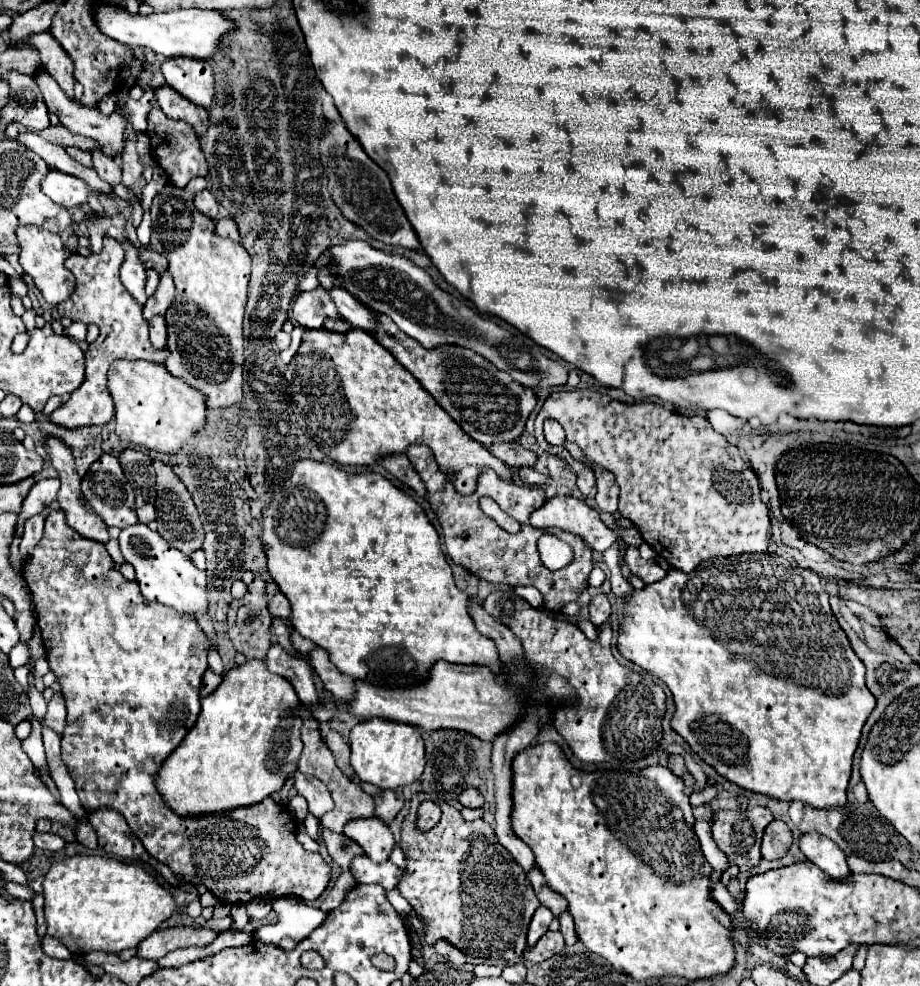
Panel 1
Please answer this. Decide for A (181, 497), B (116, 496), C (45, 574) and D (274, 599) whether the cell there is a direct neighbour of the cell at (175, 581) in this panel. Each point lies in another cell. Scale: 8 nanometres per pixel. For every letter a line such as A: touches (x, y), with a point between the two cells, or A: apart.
A: touches (172, 545)
B: touches (130, 525)
C: touches (159, 602)
D: apart

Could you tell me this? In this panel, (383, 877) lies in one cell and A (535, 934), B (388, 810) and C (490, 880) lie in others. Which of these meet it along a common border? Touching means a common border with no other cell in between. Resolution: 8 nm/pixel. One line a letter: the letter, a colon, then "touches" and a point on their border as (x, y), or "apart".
A: apart
B: apart
C: touches (401, 878)

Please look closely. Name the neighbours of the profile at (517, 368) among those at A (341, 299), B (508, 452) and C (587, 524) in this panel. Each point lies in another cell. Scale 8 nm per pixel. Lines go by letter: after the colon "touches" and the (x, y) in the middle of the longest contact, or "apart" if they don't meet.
A: touches (351, 295)
B: apart
C: apart

